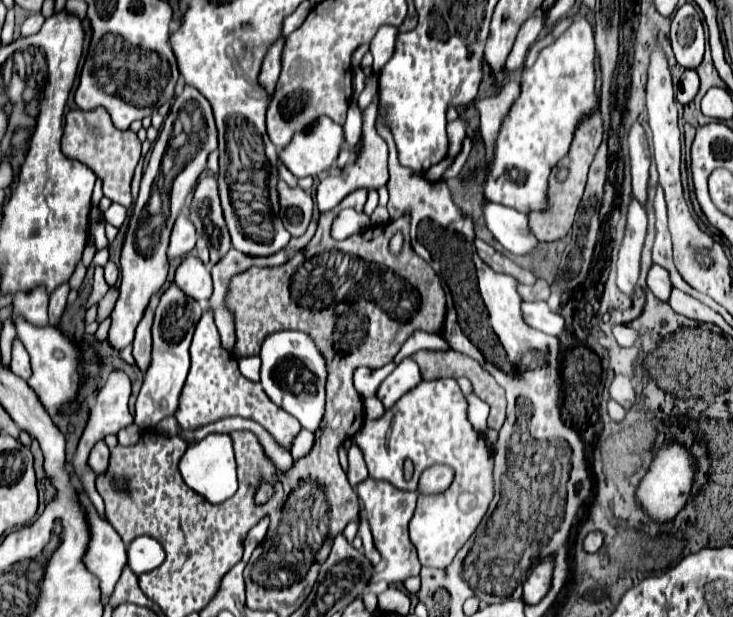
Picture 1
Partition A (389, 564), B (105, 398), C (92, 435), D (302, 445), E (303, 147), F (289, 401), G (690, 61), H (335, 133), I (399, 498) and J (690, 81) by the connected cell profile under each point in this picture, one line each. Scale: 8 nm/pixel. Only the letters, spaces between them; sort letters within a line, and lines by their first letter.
A I
B C
D
E H
F
G
J

